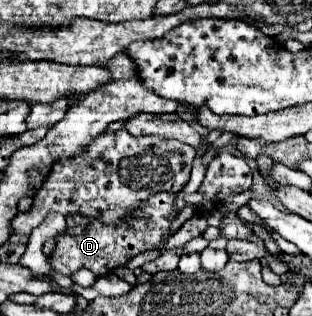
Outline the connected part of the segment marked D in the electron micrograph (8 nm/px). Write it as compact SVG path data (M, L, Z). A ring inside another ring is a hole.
M160 192L160 196L152 196L152 200L146 200L128 216L126 222L120 222L116 226L100 224L100 220L88 220L88 216L66 216L66 232L60 232L56 236L56 248L50 256L50 264L54 270L70 276L72 272L80 268L88 268L94 274L104 274L104 266L108 270L114 270L122 264L126 264L130 258L134 258L140 252L152 250L160 244L162 236L168 234L168 228L174 214L174 196L168 192Z

